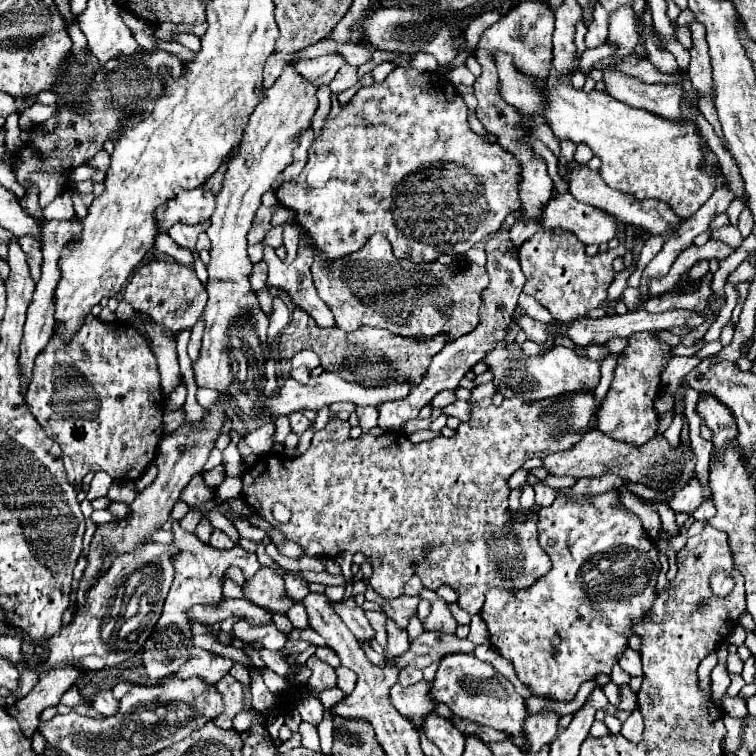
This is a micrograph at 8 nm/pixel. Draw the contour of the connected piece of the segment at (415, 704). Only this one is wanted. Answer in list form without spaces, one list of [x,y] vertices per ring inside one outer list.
[[[420,680],[408,688],[402,688],[400,684],[394,684],[390,688],[390,704],[404,716],[424,716],[428,714],[436,702],[428,696],[430,692],[430,682]]]

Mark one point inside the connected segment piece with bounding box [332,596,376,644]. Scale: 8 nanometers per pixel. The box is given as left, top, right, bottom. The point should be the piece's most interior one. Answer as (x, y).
(352, 615)

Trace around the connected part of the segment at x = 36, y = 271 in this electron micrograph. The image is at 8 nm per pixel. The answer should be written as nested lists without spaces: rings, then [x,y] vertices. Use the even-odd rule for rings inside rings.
[[[20,236],[20,238],[18,238],[18,244],[20,244],[20,248],[22,248],[24,254],[26,254],[32,280],[38,282],[38,280],[40,280],[40,274],[42,274],[42,270],[40,270],[40,264],[42,264],[40,240],[38,240],[36,236]]]

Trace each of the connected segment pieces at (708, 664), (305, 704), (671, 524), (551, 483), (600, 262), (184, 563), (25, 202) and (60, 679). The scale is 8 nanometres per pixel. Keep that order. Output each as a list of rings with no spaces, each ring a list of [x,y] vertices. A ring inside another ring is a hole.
[[[710,652],[702,662],[700,662],[700,666],[698,666],[698,676],[700,676],[700,688],[702,690],[710,690],[710,672],[712,672],[712,668],[716,666],[716,662],[718,662],[718,658],[716,658],[716,652]]]
[[[306,696],[306,700],[298,702],[298,712],[300,712],[304,722],[310,722],[314,726],[318,726],[322,722],[322,716],[324,716],[324,708],[314,696]]]
[[[649,500],[653,508],[659,513],[662,528],[670,534],[671,537],[678,536],[680,534],[680,527],[676,524],[675,514],[668,505],[661,504],[655,500]]]
[[[547,476],[542,482],[551,488],[568,488],[574,486],[578,480],[572,476]]]
[[[630,225],[625,234],[626,242],[617,248],[596,256],[588,256],[584,252],[584,244],[572,232],[566,230],[536,232],[530,240],[526,240],[520,246],[518,252],[518,260],[526,276],[524,292],[530,294],[536,302],[540,302],[544,308],[548,308],[552,318],[558,322],[572,322],[574,318],[584,316],[588,310],[600,308],[614,280],[612,270],[614,258],[624,256],[627,250],[632,251],[635,237],[644,235],[644,230],[639,226]]]
[[[174,522],[172,532],[174,532],[174,544],[180,548],[180,554],[172,558],[172,564],[176,568],[176,576],[174,576],[172,588],[166,596],[164,612],[162,612],[154,632],[150,634],[150,638],[144,644],[142,660],[140,660],[150,686],[160,686],[166,678],[176,676],[178,668],[190,658],[190,648],[188,648],[190,638],[192,638],[192,634],[190,634],[192,620],[188,616],[190,608],[196,604],[214,606],[214,604],[218,604],[218,600],[222,600],[222,576],[226,574],[226,570],[230,566],[242,568],[246,580],[250,580],[260,568],[256,554],[250,554],[250,552],[242,550],[240,546],[234,546],[230,550],[218,550],[210,544],[200,542],[194,534],[184,532],[178,522]],[[160,650],[168,650],[168,656],[158,656]]]
[[[34,184],[26,186],[26,194],[20,200],[22,208],[26,208],[26,212],[30,212],[30,216],[34,216],[36,220],[44,220],[42,216],[42,208],[38,206],[38,188],[34,188]]]
[[[74,666],[66,668],[54,668],[50,672],[40,672],[38,684],[32,688],[30,694],[24,698],[18,698],[12,706],[6,710],[10,716],[14,716],[24,732],[24,736],[32,736],[40,724],[40,714],[48,706],[56,706],[62,698],[62,694],[78,680],[80,672]]]

